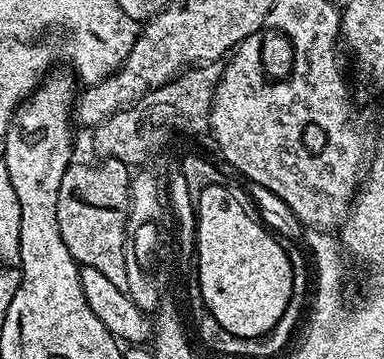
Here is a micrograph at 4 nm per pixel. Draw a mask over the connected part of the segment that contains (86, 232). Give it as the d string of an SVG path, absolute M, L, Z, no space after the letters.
M102 158L101 163L74 161L63 173L63 185L59 185L57 220L63 245L81 267L99 269L118 289L127 289L127 261L125 231L129 209L130 164L118 159Z

